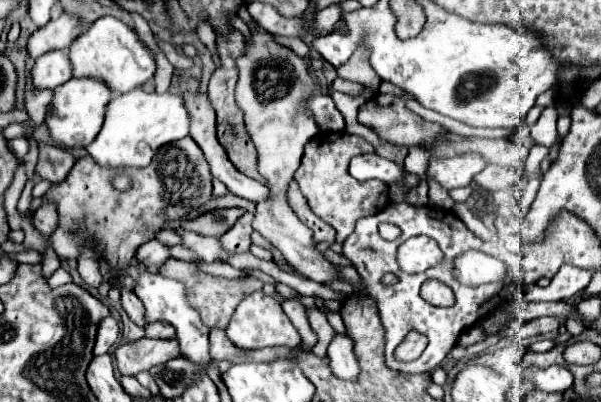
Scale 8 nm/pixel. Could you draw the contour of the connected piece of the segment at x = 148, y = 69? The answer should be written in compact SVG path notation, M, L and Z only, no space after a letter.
M115 17L97 19L69 49L69 59L73 65L75 77L99 77L115 93L127 93L135 87L141 87L155 75L155 59L149 49L139 41L135 31L121 23Z

